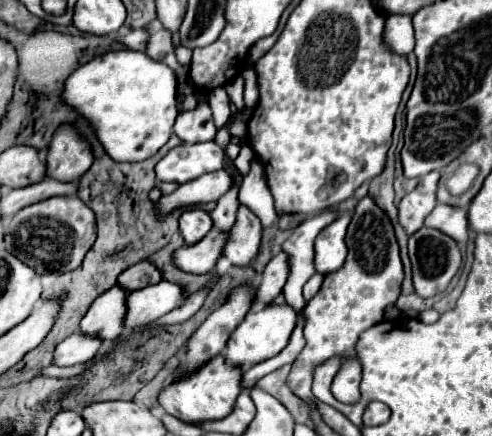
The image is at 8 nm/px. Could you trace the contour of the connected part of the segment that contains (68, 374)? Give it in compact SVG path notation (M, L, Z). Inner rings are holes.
M85 362L85 364L79 364L79 366L71 366L71 368L61 368L61 366L51 364L41 370L41 375L45 377L73 378L73 376L79 376L83 370L87 370L87 366L91 366L91 362Z

